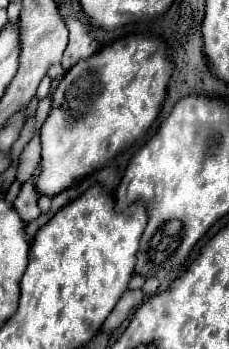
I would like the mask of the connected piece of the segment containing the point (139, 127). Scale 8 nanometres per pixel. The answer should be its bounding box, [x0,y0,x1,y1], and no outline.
[34,35,170,195]

